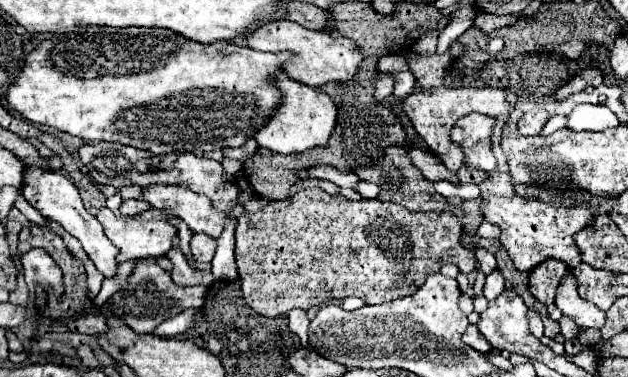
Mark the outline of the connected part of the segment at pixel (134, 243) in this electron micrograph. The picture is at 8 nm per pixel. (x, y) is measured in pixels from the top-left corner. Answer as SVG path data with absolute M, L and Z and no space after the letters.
M105 206L97 212L97 220L101 222L101 226L105 230L105 236L119 248L117 262L125 262L125 260L133 260L133 258L165 256L167 250L171 248L173 238L177 236L177 228L167 222L167 216L169 216L167 212L155 210L155 208L151 208L147 212L141 212L137 216L121 216L121 214L111 212Z

